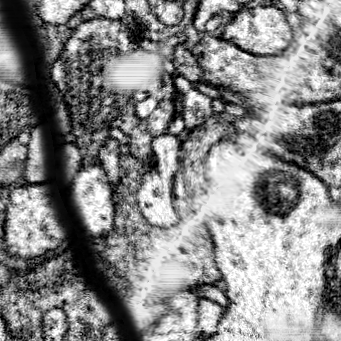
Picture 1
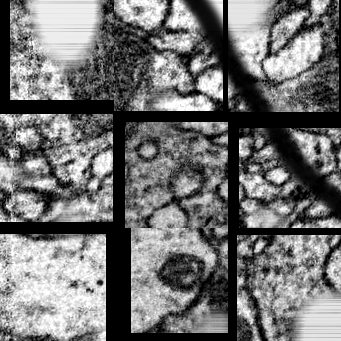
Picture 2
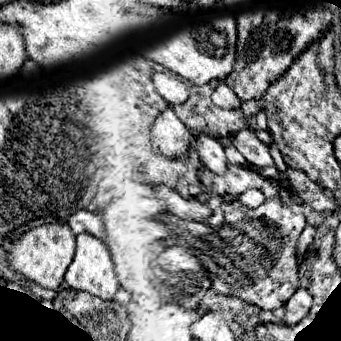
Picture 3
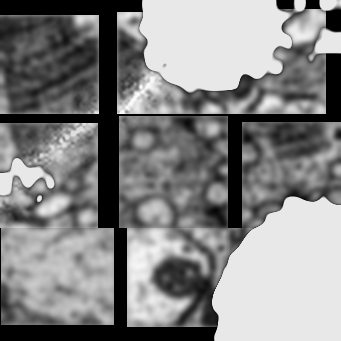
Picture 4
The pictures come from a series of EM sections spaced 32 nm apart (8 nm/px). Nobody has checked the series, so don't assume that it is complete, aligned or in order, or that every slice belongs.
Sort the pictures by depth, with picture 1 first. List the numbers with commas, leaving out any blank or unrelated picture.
1, 3, 2, 4

